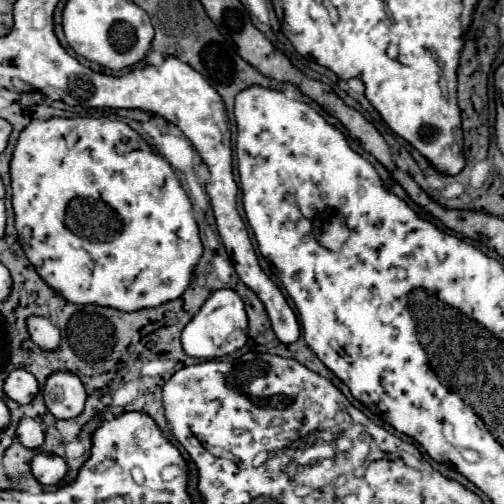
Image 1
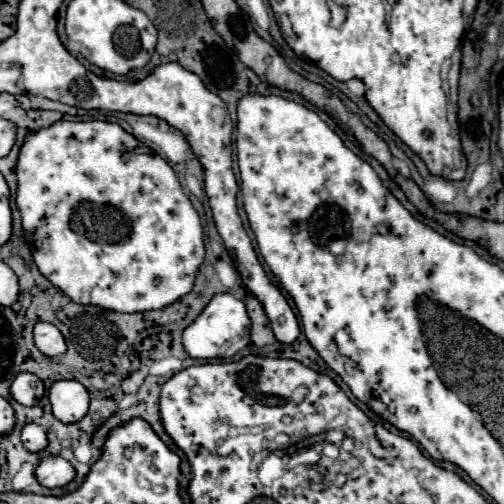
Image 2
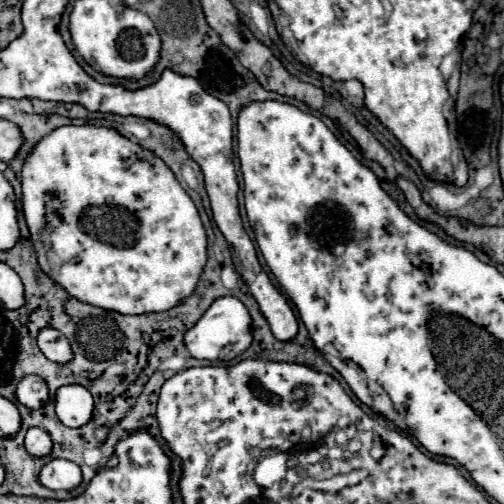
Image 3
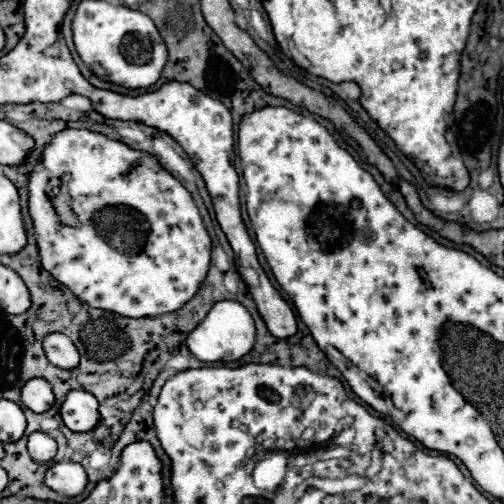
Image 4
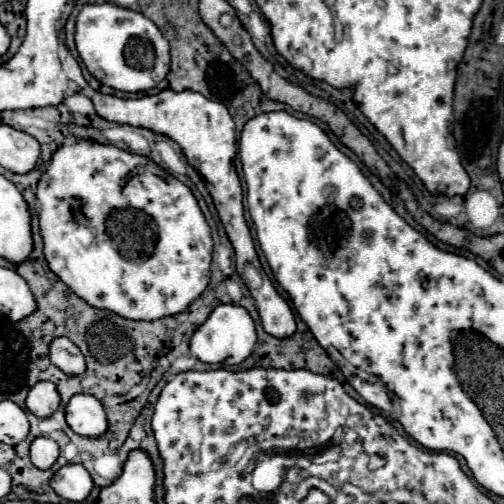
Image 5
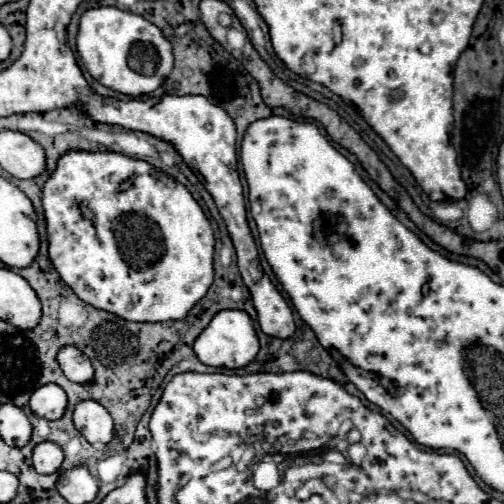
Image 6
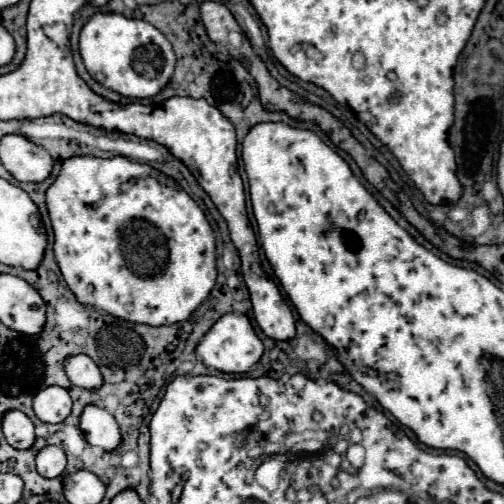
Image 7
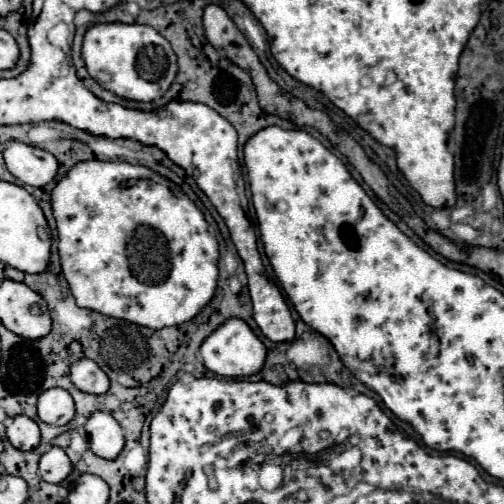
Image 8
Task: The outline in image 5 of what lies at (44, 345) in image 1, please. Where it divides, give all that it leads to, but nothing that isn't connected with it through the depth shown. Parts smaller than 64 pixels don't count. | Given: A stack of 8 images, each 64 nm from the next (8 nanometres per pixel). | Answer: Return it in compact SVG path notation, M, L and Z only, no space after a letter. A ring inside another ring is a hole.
M56 338L50 348L50 360L66 374L66 376L82 376L86 372L86 360L82 352L68 340Z

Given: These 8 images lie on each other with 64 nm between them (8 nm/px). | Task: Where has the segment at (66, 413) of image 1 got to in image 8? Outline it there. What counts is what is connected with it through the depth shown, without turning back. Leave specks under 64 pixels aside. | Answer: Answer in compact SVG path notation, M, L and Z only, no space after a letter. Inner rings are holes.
M94 412L86 422L90 450L106 460L116 460L124 448L124 434L120 424L108 412Z

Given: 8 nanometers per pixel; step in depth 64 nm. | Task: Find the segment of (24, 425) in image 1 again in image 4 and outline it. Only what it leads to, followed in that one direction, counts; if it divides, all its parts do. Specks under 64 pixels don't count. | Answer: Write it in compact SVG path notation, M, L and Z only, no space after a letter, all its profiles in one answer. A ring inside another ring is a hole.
M34 432L28 438L28 452L30 452L32 460L38 462L38 464L50 462L56 456L56 448L58 446L56 446L54 438L50 438L50 436L42 434L42 432Z

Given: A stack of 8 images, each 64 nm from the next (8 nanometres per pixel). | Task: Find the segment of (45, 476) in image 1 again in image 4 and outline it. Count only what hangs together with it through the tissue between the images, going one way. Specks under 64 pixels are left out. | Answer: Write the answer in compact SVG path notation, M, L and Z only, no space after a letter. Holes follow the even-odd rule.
M56 462L48 472L44 480L54 492L62 492L70 498L80 496L88 486L88 476L82 464L76 462Z

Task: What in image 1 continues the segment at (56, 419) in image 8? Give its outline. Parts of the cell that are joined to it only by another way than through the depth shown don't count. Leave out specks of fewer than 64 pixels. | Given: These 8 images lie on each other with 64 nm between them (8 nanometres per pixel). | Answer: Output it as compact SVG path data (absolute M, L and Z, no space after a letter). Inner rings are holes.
M18 368L16 372L10 372L10 376L6 378L4 392L8 398L16 400L18 404L30 404L34 396L40 392L40 384L36 376Z

